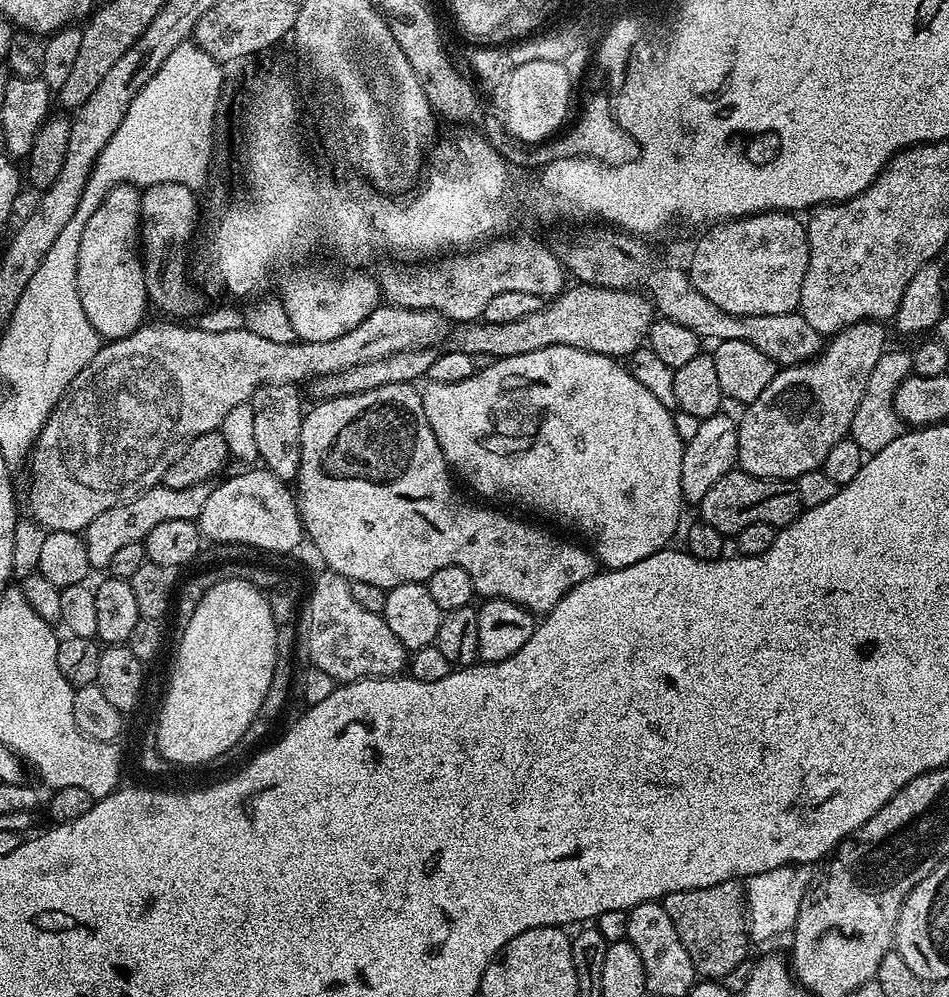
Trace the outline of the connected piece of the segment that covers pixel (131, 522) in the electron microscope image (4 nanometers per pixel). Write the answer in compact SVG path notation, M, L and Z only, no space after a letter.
M207 483L195 484L182 490L157 486L146 490L141 496L130 502L119 504L98 514L98 518L94 518L94 522L90 522L82 533L89 565L93 569L107 569L111 565L114 554L118 554L118 550L122 550L122 546L141 543L148 537L150 530L154 530L154 526L158 526L162 522L174 522L175 520L196 522L199 515L202 514L209 491Z

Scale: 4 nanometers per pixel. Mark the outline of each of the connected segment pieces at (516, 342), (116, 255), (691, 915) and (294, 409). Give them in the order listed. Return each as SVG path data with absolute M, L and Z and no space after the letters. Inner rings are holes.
M577 283L576 288L565 287L558 296L553 296L545 303L543 308L518 318L516 322L502 322L501 324L485 324L480 320L456 322L451 325L447 333L447 351L465 352L466 354L481 358L499 358L513 356L514 354L530 354L530 350L542 350L551 344L574 346L587 352L597 352L603 356L613 358L628 358L641 345L645 343L648 328L654 319L652 301L645 298L639 291L625 290L623 288L599 288L597 284Z
M135 184L112 188L102 206L90 214L82 242L78 242L78 298L82 298L90 326L108 342L129 336L145 323L144 311L150 308L140 243L141 195Z
M727 880L698 890L682 890L663 897L662 903L666 914L670 914L674 922L674 930L678 930L678 938L682 938L682 946L686 946L686 954L690 954L690 962L694 962L697 977L723 981L728 978L724 976L730 975L747 958L750 937L746 888L743 883Z
M295 383L264 384L252 395L254 442L263 467L285 482L295 481L300 472L300 427L305 409L300 408L300 392ZM264 460L264 462L263 462Z

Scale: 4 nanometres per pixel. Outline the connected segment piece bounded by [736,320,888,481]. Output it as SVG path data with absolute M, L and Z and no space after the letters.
M863 320L846 326L835 333L820 349L818 355L803 364L789 364L777 371L776 377L743 409L744 417L739 417L738 454L736 462L739 471L757 476L763 480L791 480L819 469L826 454L830 454L834 442L845 439L851 430L854 412L865 393L870 372L877 365L878 358L886 351L888 336L884 333L885 325L875 320Z

